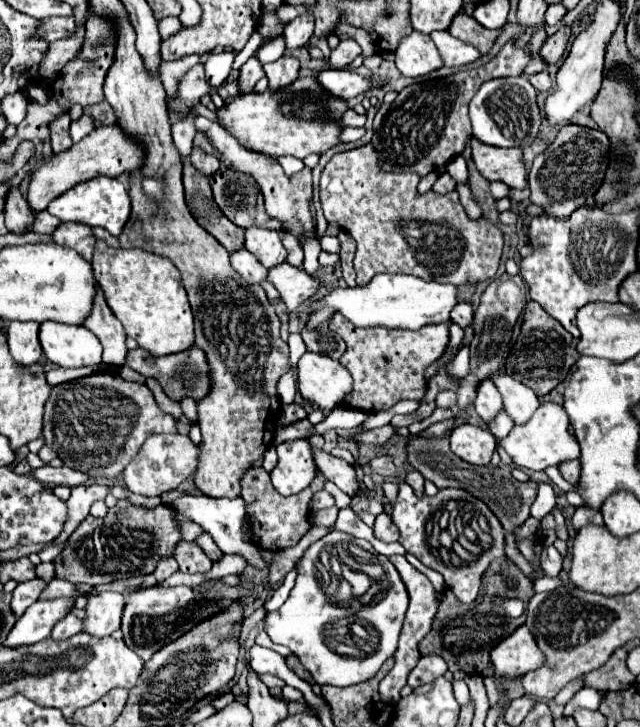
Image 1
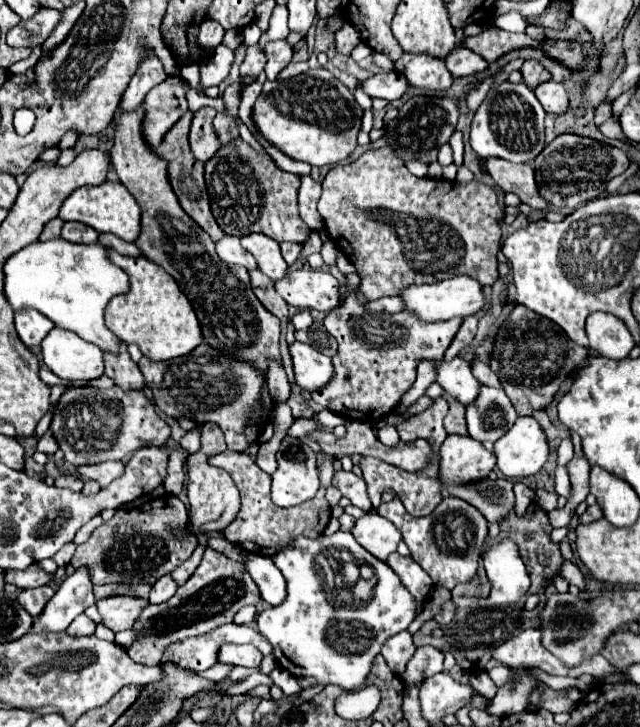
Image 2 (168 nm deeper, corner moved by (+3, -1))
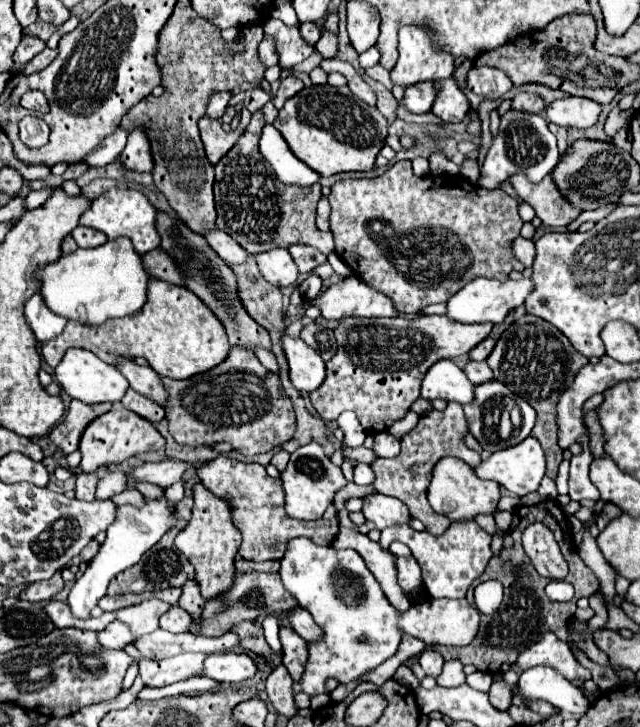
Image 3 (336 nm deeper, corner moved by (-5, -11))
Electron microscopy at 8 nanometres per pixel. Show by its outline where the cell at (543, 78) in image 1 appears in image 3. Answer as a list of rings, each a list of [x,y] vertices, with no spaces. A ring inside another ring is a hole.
[[[561,98],[545,108],[549,122],[563,128],[591,128],[597,122],[601,104],[589,98]]]

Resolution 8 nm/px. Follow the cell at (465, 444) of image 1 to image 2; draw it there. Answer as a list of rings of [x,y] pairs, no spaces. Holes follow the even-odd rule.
[[[447,436],[439,456],[439,480],[445,486],[479,482],[495,468],[493,452],[487,452],[481,442],[469,436]]]

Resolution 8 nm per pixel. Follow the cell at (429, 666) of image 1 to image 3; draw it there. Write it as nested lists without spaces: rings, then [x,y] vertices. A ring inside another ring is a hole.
[[[425,648],[425,650],[419,654],[419,664],[421,664],[421,668],[425,670],[425,674],[427,674],[427,676],[437,678],[437,676],[441,674],[441,670],[443,670],[445,660],[443,660],[443,656],[441,656],[441,654],[433,652],[431,648]]]

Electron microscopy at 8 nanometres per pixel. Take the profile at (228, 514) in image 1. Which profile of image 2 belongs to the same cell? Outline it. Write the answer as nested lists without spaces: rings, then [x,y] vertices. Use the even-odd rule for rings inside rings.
[[[249,554],[249,558],[243,564],[247,566],[247,570],[249,570],[251,578],[255,580],[255,584],[259,586],[261,598],[267,604],[271,604],[271,606],[283,604],[283,600],[287,596],[287,592],[285,592],[285,578],[273,566],[273,562],[269,558]]]

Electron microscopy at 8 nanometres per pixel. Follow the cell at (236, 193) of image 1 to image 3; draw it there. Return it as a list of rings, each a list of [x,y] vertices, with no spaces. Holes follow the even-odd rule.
[[[261,110],[251,116],[251,124],[245,128],[237,144],[215,166],[215,208],[217,228],[237,240],[249,254],[267,252],[275,246],[289,248],[293,244],[307,244],[321,250],[325,256],[333,254],[331,232],[321,232],[315,224],[315,208],[321,198],[321,186],[307,188],[281,184],[273,168],[259,154],[259,134],[265,126]]]

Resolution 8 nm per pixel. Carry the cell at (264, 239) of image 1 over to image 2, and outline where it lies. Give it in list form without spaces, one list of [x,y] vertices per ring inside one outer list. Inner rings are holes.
[[[249,234],[241,238],[241,246],[255,256],[259,270],[265,272],[271,280],[279,280],[285,276],[287,264],[281,256],[279,242],[267,238],[265,234]]]

